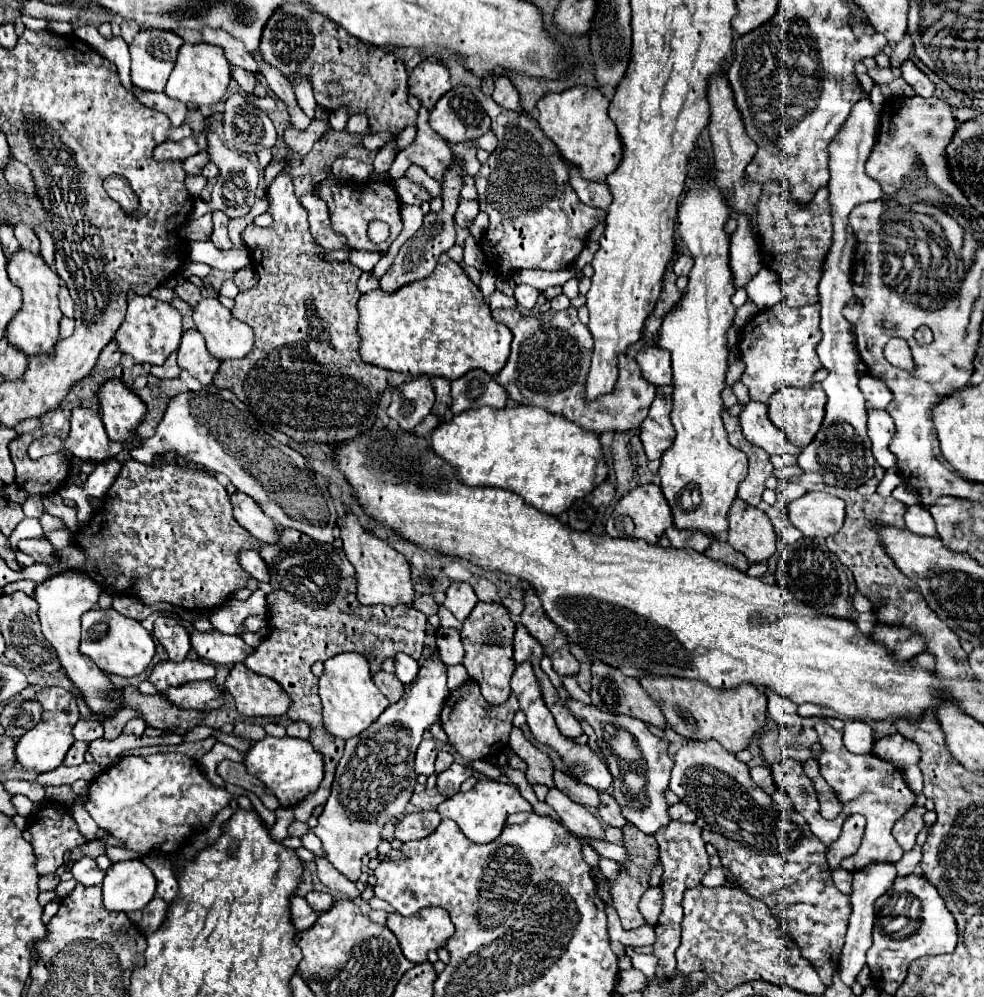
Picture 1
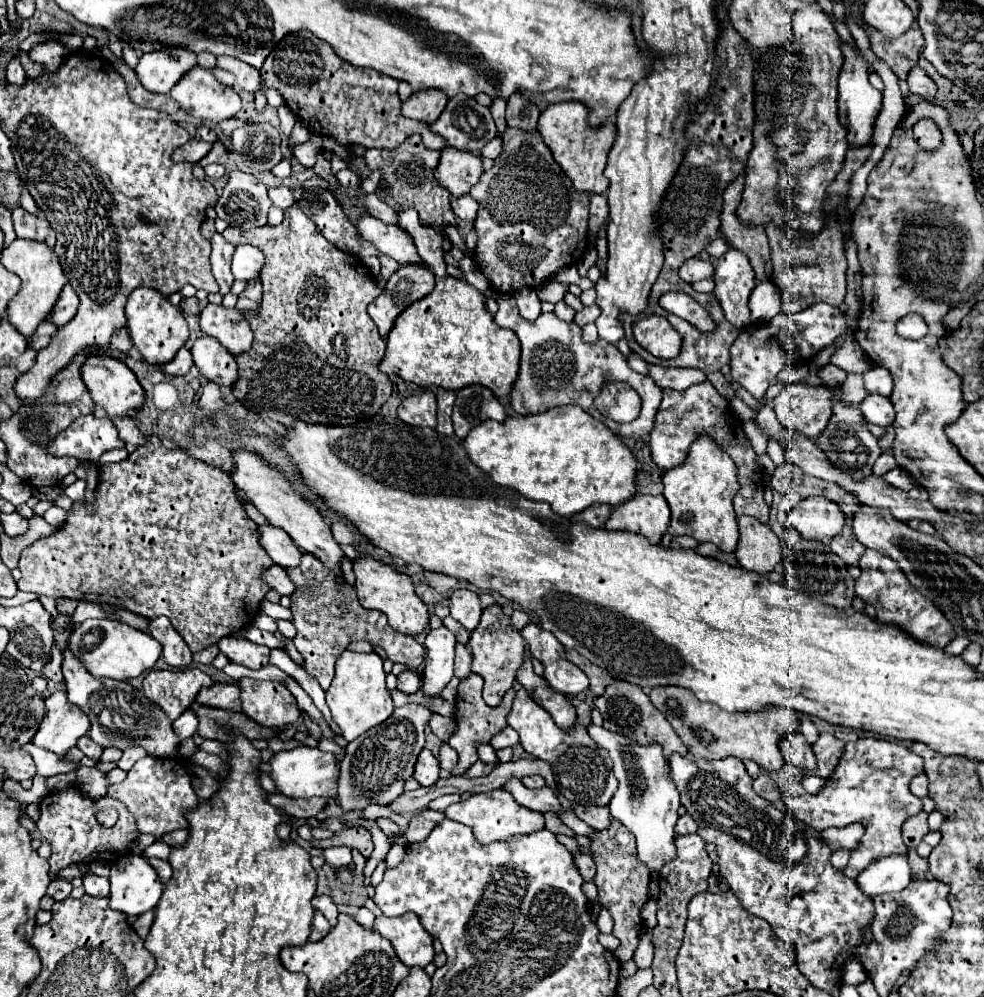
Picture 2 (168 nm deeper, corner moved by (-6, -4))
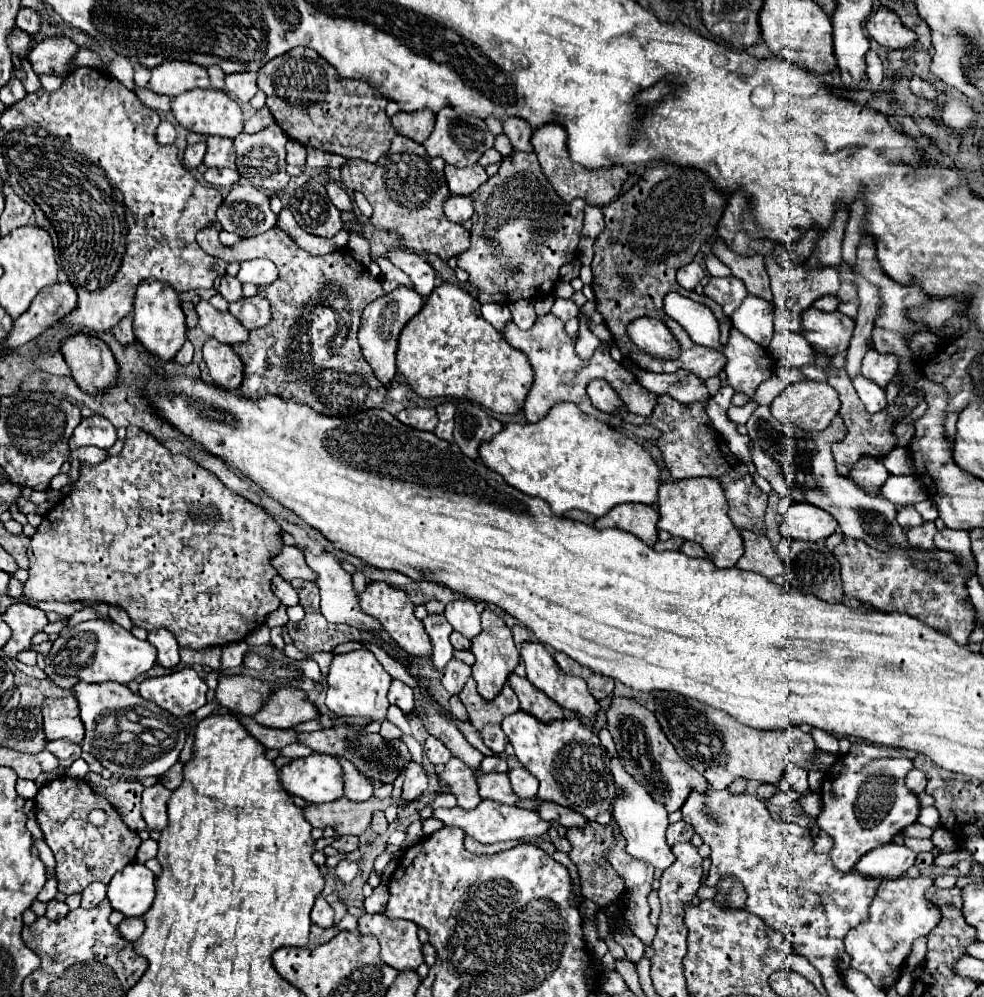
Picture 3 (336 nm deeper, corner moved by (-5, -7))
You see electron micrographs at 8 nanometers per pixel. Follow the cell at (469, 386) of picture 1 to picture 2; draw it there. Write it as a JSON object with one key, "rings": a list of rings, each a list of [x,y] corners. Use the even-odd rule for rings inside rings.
{"rings":[[[468,385],[456,393],[456,403],[452,411],[454,433],[464,439],[472,427],[484,419],[504,421],[506,411],[502,401],[484,385]]]}

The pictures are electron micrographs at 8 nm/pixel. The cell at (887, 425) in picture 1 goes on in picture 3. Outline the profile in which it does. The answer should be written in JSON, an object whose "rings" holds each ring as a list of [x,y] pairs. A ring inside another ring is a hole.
{"rings":[[[859,374],[859,376],[853,378],[853,386],[857,390],[857,396],[861,398],[861,402],[865,404],[865,408],[869,412],[875,414],[875,412],[879,412],[879,410],[883,410],[887,406],[885,390],[879,388],[873,380],[869,380],[869,378],[865,378],[865,376]]]}

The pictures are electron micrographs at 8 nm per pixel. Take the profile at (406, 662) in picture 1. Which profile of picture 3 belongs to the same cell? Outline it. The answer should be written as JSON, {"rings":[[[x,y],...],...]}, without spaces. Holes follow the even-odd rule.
{"rings":[[[393,680],[391,688],[389,688],[389,702],[391,702],[393,706],[401,708],[401,712],[405,712],[405,714],[415,712],[415,710],[413,710],[413,708],[415,708],[413,690],[411,690],[407,684],[403,684],[401,680]]]}

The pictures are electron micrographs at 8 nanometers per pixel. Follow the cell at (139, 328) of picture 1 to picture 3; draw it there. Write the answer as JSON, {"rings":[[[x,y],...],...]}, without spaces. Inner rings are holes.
{"rings":[[[143,280],[137,288],[135,294],[135,320],[133,320],[133,330],[135,330],[135,338],[153,354],[157,354],[161,360],[171,360],[175,358],[177,350],[183,346],[185,332],[185,314],[181,310],[181,300],[179,294],[173,290],[173,286],[169,286],[167,282],[161,280]]]}

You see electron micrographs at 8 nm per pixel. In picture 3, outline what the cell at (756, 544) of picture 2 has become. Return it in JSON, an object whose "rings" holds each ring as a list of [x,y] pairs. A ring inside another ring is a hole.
{"rings":[[[743,530],[741,536],[743,536],[745,554],[737,562],[739,570],[757,572],[757,574],[761,574],[765,578],[773,578],[773,576],[785,572],[783,560],[771,548],[769,538],[765,538],[763,534],[749,532],[749,530]]]}

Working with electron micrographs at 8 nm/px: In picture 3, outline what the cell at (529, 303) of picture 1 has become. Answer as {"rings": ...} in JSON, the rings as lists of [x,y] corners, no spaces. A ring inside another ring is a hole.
{"rings":[[[517,300],[517,302],[511,302],[509,304],[509,310],[513,314],[513,322],[521,328],[521,330],[529,330],[535,320],[537,320],[537,314],[535,314],[535,308],[533,308],[533,302],[531,300]]]}

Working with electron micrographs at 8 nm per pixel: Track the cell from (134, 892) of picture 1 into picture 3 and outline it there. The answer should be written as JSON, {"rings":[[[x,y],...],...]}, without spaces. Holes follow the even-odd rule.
{"rings":[[[129,864],[107,884],[111,908],[123,916],[143,916],[155,898],[155,874],[143,864]]]}

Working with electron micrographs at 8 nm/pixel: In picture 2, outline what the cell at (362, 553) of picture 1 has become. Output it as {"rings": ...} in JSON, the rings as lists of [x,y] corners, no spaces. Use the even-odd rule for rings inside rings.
{"rings":[[[370,555],[356,557],[352,561],[352,567],[354,567],[356,589],[358,589],[358,599],[360,599],[362,607],[382,611],[398,633],[418,635],[426,627],[426,623],[428,623],[428,609],[422,603],[422,599],[416,595],[414,581],[408,575],[392,569],[390,565],[386,565],[382,561],[376,561]]]}

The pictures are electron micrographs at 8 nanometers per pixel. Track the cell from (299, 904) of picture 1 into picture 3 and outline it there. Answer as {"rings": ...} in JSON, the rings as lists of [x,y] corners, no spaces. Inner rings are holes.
{"rings":[[[311,924],[311,934],[309,934],[309,948],[315,948],[315,946],[321,946],[325,942],[329,942],[333,936],[337,934],[337,928],[331,926],[331,928],[321,928],[321,926],[315,926]]]}

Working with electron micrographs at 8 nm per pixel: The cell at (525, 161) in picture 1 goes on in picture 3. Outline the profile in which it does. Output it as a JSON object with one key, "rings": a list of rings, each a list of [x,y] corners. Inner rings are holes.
{"rings":[[[505,134],[497,136],[495,150],[505,160],[499,172],[471,196],[475,202],[471,246],[457,256],[457,266],[469,274],[469,284],[479,290],[477,300],[481,304],[545,298],[555,288],[561,266],[575,258],[585,202],[581,198],[571,202],[557,198],[541,172],[537,156],[533,152],[513,152]],[[509,266],[521,266],[521,274],[509,274]]]}

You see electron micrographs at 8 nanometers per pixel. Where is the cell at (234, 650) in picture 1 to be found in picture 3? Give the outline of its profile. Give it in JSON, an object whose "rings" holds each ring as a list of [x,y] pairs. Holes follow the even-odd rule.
{"rings":[[[249,652],[249,654],[245,654],[243,664],[245,664],[247,668],[251,668],[251,670],[263,670],[263,668],[267,668],[267,666],[269,666],[269,660],[267,660],[267,658],[263,658],[263,656],[259,656],[259,654]]]}

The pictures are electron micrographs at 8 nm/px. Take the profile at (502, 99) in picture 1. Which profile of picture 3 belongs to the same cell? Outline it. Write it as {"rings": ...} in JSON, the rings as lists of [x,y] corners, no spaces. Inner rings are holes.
{"rings":[[[507,118],[503,122],[503,132],[511,140],[511,146],[521,152],[533,152],[531,148],[531,136],[533,128],[527,122],[521,122],[521,118]]]}

